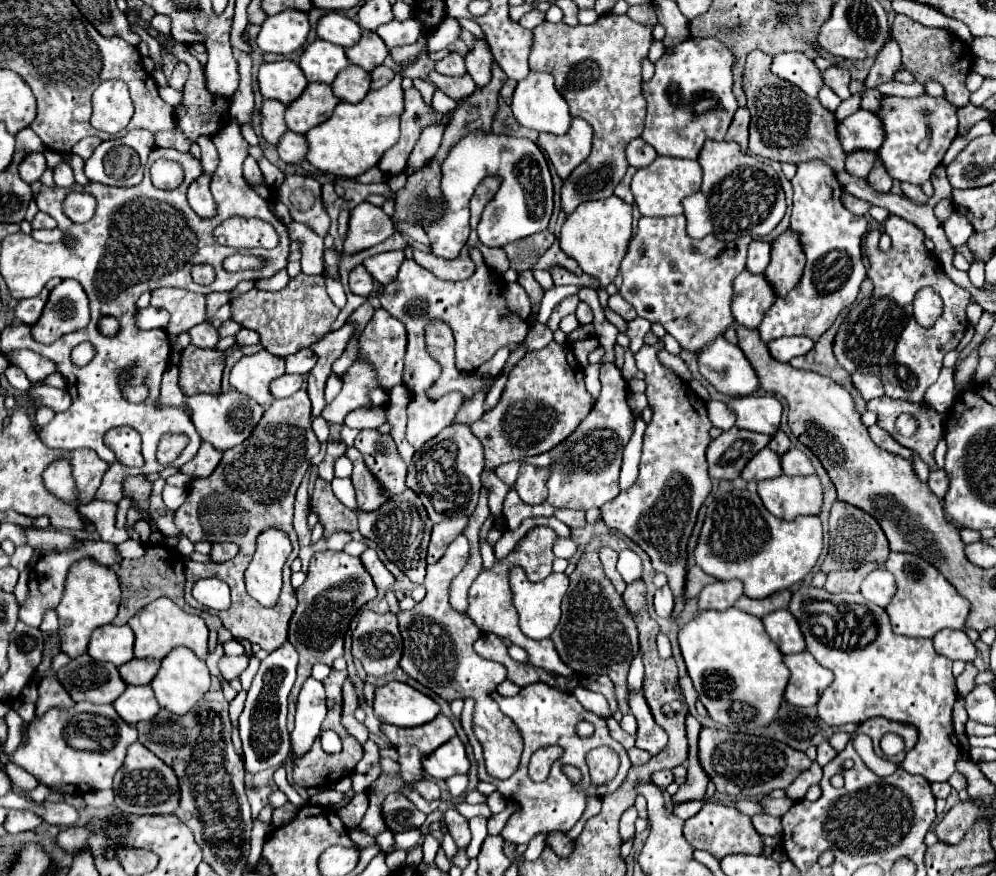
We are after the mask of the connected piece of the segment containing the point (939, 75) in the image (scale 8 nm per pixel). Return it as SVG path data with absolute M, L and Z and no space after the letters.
M896 14L892 24L892 38L900 44L902 66L910 70L920 84L928 80L938 80L944 86L944 92L952 104L956 104L958 108L969 104L970 92L966 87L966 78L971 71L973 55L966 44L956 40L946 30L926 28L904 14Z

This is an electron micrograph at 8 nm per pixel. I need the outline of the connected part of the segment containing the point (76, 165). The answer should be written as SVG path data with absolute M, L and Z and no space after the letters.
M72 154L72 158L70 158L70 166L74 168L74 178L76 178L76 182L78 184L88 184L88 178L84 176L84 160L80 158L80 156L74 156Z

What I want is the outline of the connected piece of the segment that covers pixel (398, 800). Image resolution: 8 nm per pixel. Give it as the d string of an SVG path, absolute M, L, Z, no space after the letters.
M388 794L382 806L384 820L390 830L404 832L410 828L420 828L424 824L424 812L420 812L404 794Z

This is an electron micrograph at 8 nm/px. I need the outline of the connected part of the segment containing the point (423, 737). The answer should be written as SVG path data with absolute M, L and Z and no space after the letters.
M438 714L426 726L416 728L398 728L382 724L382 732L388 736L388 740L396 746L400 754L400 774L408 784L422 778L420 758L456 736L452 722L444 714Z

